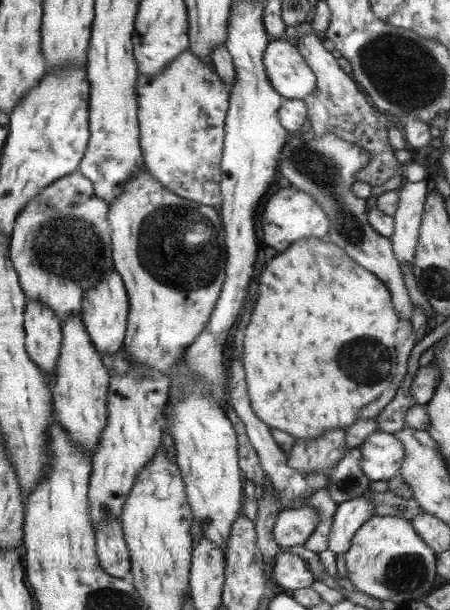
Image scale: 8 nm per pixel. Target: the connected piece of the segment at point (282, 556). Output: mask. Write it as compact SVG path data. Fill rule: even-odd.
M281 550L274 556L274 560L271 577L288 593L311 587L316 581L308 564L296 553Z

